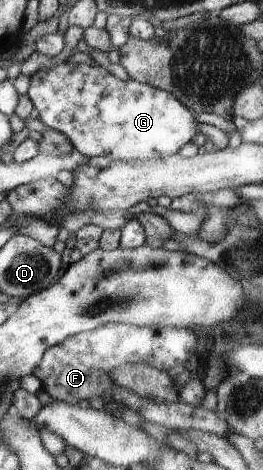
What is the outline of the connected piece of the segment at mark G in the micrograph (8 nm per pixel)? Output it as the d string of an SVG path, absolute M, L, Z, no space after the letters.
M65 62L54 68L40 69L30 77L28 95L34 108L40 113L39 120L49 129L68 137L75 151L86 157L106 156L116 160L161 159L178 154L198 133L198 121L176 96L152 85L142 85L137 80L120 81L106 69Z

